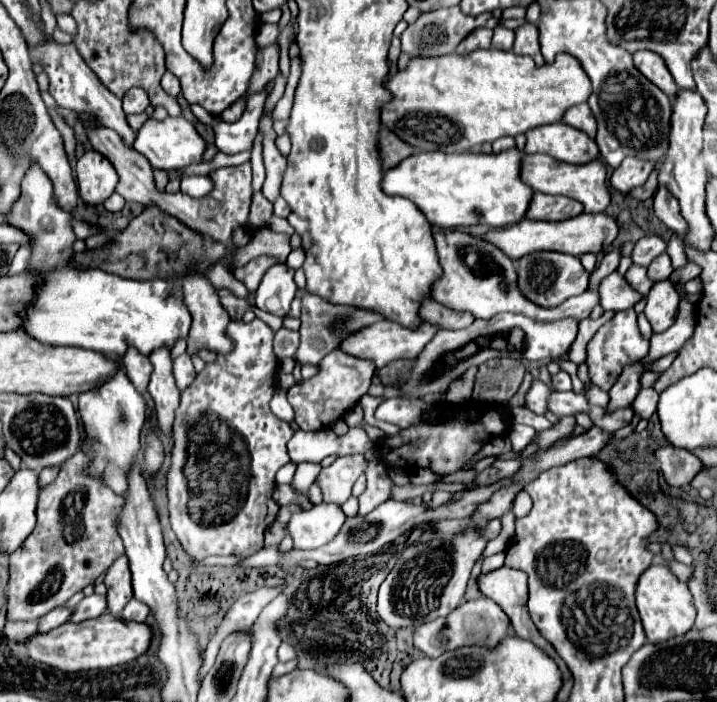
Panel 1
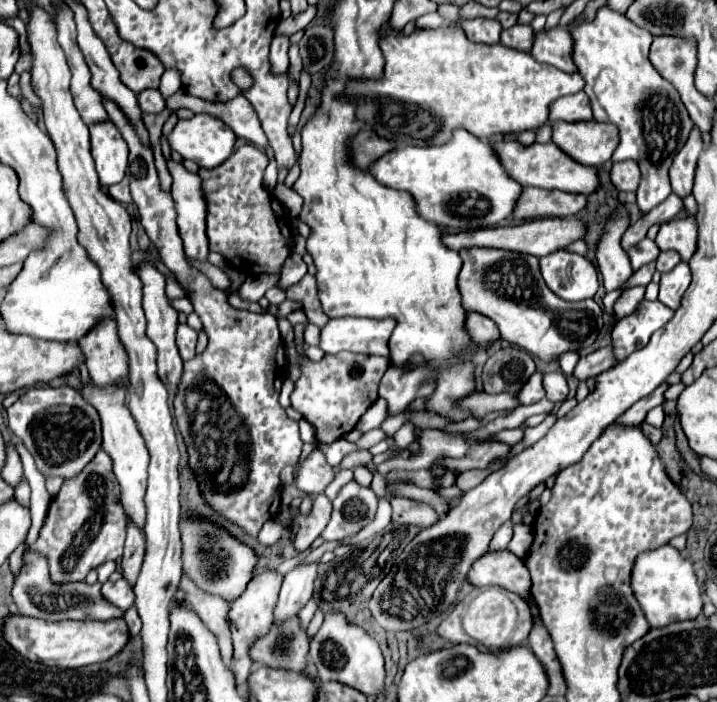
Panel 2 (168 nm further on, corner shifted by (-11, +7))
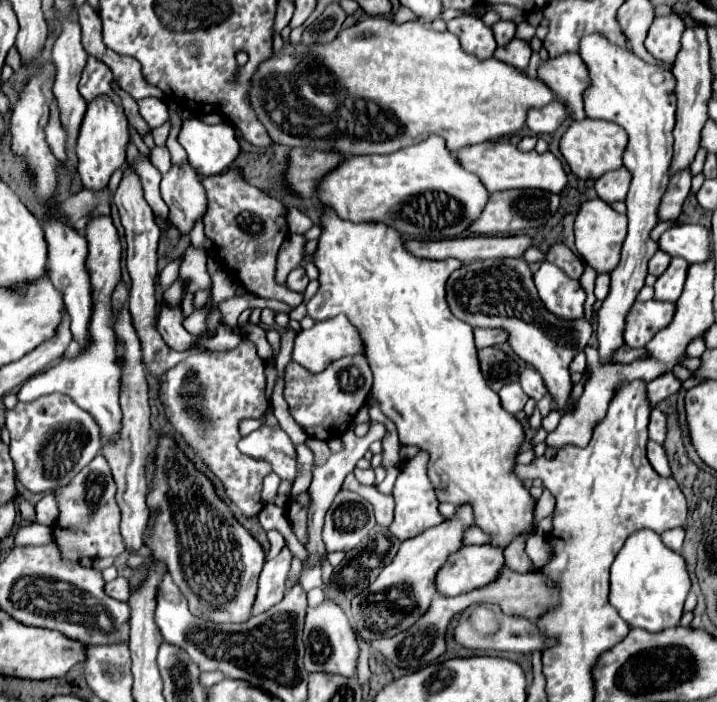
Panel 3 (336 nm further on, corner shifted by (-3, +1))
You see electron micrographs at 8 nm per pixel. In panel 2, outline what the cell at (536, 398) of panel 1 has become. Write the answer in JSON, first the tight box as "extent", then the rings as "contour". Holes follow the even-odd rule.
{"extent":[518,372,546,404],"contour":[[[534,372],[530,376],[530,380],[518,392],[518,400],[522,404],[534,404],[534,402],[538,402],[542,398],[546,398],[546,392],[544,392],[544,386],[542,386],[542,374]]]}

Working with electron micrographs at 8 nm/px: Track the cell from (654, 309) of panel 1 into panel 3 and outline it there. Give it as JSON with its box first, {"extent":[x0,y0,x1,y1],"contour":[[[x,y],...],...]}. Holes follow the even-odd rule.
{"extent":[654,258,688,302],"contour":[[[672,258],[670,266],[666,268],[666,272],[656,280],[654,288],[656,288],[656,300],[660,302],[676,302],[684,290],[684,282],[686,282],[686,272],[688,272],[688,262],[684,258]]]}

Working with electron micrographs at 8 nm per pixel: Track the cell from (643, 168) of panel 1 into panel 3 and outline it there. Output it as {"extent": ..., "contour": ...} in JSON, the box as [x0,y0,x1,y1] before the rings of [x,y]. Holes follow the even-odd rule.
{"extent":[596,168,630,204],"contour":[[[626,168],[606,172],[596,180],[596,192],[608,204],[624,200],[628,194],[628,186],[630,186],[630,172]]]}

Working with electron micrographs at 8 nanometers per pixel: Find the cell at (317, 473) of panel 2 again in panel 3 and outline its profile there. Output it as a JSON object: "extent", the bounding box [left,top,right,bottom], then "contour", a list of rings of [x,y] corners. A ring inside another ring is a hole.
{"extent":[238,424,296,480],"contour":[[[262,424],[258,430],[238,442],[242,454],[258,460],[266,460],[282,480],[294,480],[296,476],[296,452],[288,434],[280,426]]]}

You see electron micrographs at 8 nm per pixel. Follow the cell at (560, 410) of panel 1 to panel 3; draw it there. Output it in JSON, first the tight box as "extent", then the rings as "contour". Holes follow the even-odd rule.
{"extent":[518,368,546,402],"contour":[[[524,368],[524,370],[520,372],[520,376],[518,376],[518,382],[520,382],[522,390],[524,390],[530,398],[534,398],[536,402],[546,394],[544,380],[542,380],[542,376],[540,376],[534,368]]]}

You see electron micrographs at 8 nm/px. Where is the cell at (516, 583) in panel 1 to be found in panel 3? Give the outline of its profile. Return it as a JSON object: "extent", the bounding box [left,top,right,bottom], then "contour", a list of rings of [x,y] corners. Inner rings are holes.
{"extent":[436,546,504,596],"contour":[[[464,546],[448,556],[446,564],[436,572],[436,590],[442,596],[458,596],[476,590],[504,566],[504,554],[500,548]]]}

